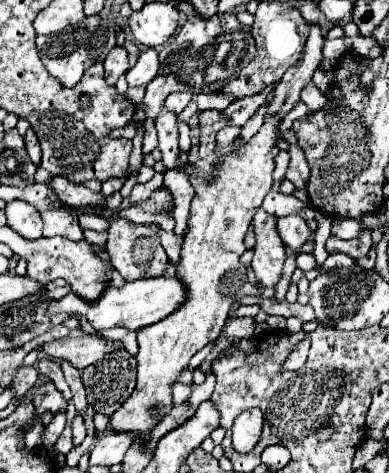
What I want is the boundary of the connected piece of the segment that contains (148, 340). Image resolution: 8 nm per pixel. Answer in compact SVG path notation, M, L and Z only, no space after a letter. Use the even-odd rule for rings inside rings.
M272 117L272 121L266 121L248 143L240 145L240 141L234 141L230 147L218 149L194 163L196 177L192 177L192 185L196 197L190 209L188 233L184 235L182 261L176 267L176 275L188 289L188 301L186 305L180 305L172 317L138 331L138 383L124 405L110 417L112 431L132 433L134 439L144 443L150 441L152 429L174 405L172 385L178 383L178 377L188 367L192 355L218 339L234 301L240 301L246 295L258 295L258 289L246 277L246 267L242 267L240 255L246 251L244 237L248 225L274 183L274 157L280 153L276 147L276 125L278 121ZM150 409L158 409L158 417L152 417Z

